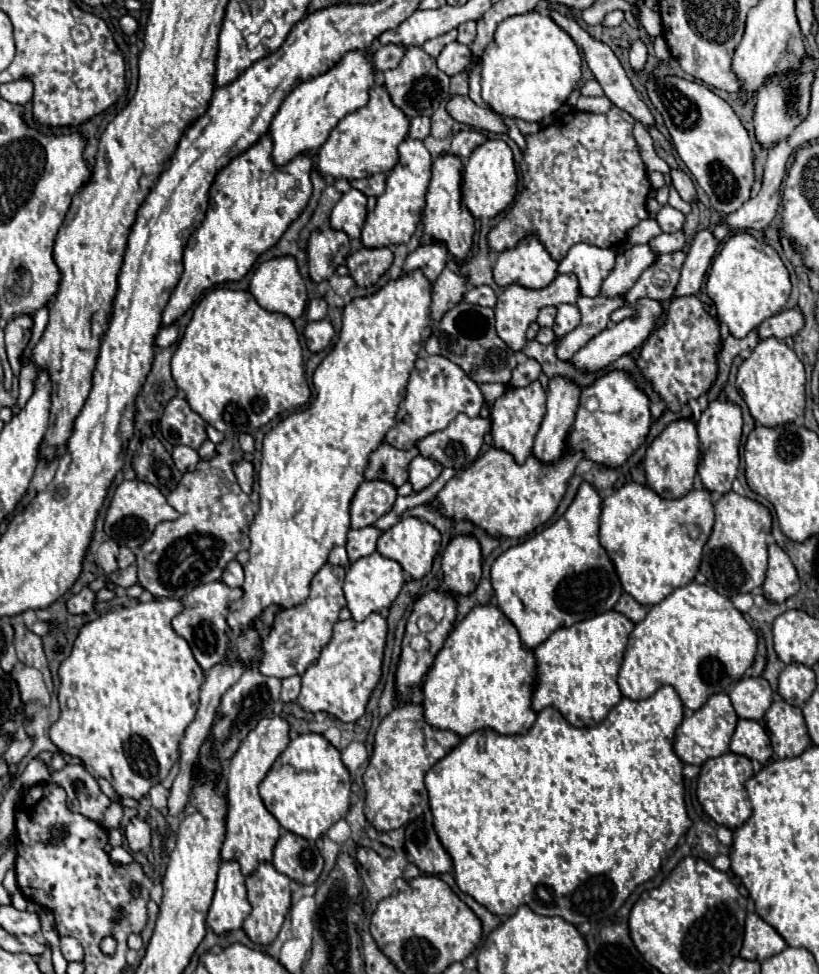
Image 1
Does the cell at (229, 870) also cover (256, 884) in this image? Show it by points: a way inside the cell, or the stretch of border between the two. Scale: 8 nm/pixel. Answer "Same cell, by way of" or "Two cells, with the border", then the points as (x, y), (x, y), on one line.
Two cells, with the border (243, 928), (244, 921), (252, 912), (252, 904), (248, 899), (245, 884), (245, 876)

